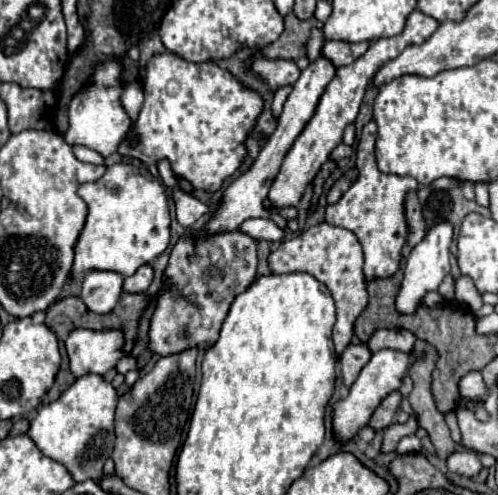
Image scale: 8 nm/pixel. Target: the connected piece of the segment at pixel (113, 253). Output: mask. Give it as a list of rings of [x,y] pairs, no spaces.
[[[132,164],[106,166],[100,180],[82,184],[80,198],[88,204],[88,218],[76,244],[72,272],[114,270],[132,276],[142,264],[152,262],[170,242],[170,208],[160,180],[146,177]]]

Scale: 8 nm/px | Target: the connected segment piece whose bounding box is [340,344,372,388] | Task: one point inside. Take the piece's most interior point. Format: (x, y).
(354, 357)

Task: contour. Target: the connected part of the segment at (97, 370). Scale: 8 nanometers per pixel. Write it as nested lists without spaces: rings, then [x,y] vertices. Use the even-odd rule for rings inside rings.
[[[74,330],[66,340],[70,372],[74,378],[84,374],[106,374],[122,358],[124,336],[120,330]]]

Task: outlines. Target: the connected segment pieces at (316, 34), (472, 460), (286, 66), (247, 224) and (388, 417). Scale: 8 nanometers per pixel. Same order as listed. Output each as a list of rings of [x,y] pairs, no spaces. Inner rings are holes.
[[[312,28],[308,44],[306,44],[306,56],[310,62],[318,60],[318,56],[322,54],[322,46],[324,46],[324,38],[322,38],[322,30],[320,28]]]
[[[472,450],[450,454],[448,460],[446,460],[446,464],[448,464],[448,470],[450,472],[462,474],[462,476],[470,476],[470,478],[482,470],[482,464],[480,464],[478,454],[472,452]]]
[[[260,58],[254,62],[254,72],[258,72],[272,90],[286,86],[286,84],[294,84],[300,76],[300,70],[294,62],[290,60],[268,60],[268,58]]]
[[[250,218],[244,221],[239,230],[249,234],[256,240],[282,240],[284,232],[268,218]]]
[[[398,390],[390,392],[390,394],[380,402],[380,406],[374,410],[374,414],[372,414],[372,418],[370,418],[370,426],[372,426],[374,430],[388,428],[388,426],[392,424],[394,416],[396,416],[398,408],[400,408],[400,400],[402,400],[402,394],[400,394]]]

